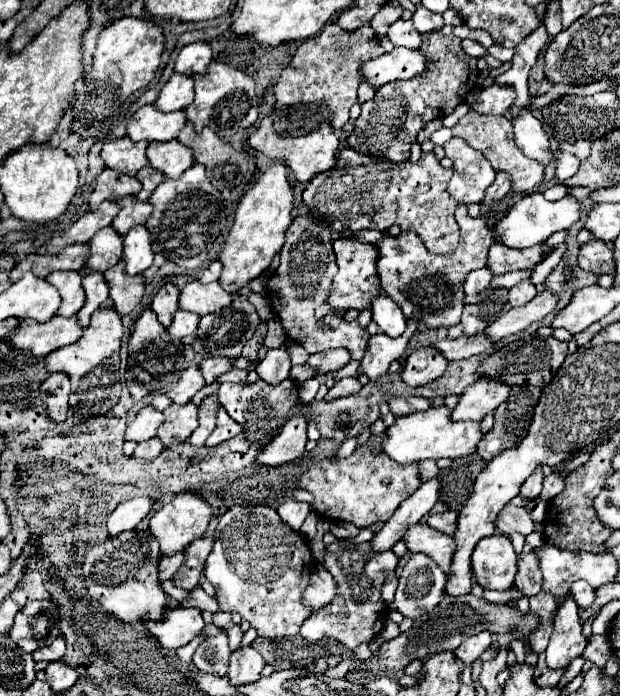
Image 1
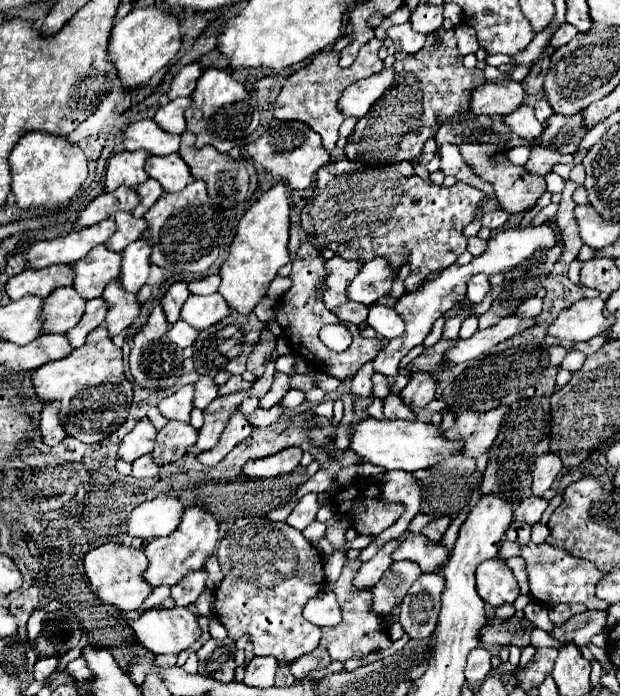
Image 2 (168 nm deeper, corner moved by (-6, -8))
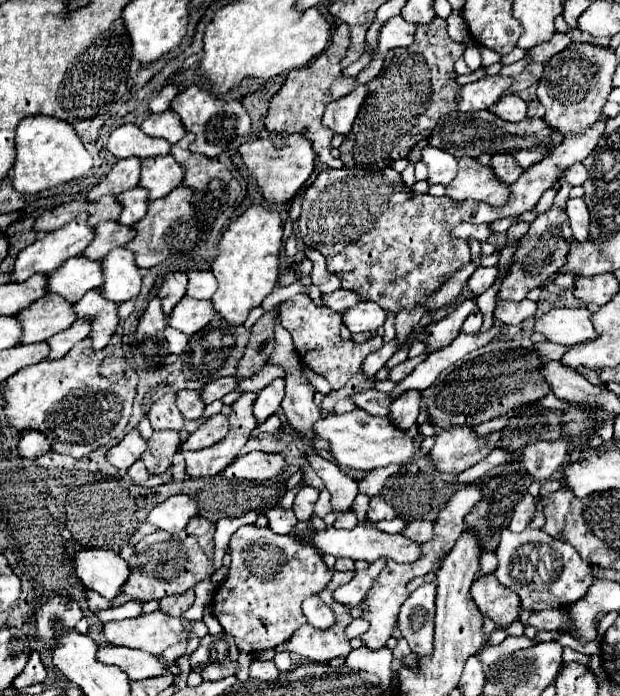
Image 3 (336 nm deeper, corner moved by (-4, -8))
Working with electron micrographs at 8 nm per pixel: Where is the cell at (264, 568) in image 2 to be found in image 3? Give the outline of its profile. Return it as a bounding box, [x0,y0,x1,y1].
[212,524,332,654]

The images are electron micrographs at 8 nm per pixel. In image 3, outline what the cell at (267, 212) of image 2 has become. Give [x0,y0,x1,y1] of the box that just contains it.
[212,204,282,326]

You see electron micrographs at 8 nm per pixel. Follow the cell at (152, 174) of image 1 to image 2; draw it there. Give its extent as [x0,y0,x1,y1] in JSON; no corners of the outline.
[132,178,164,218]

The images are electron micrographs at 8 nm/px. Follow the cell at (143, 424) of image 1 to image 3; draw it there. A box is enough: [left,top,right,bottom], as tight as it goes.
[106,430,146,470]

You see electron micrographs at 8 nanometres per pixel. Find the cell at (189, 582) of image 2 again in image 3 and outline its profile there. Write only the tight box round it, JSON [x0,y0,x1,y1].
[160,590,194,616]

